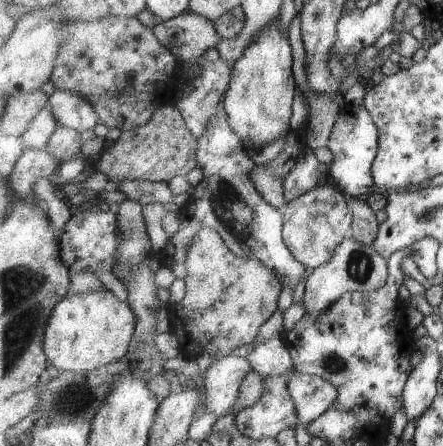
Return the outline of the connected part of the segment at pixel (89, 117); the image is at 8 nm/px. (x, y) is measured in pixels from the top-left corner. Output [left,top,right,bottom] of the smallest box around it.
[48,89,100,132]

